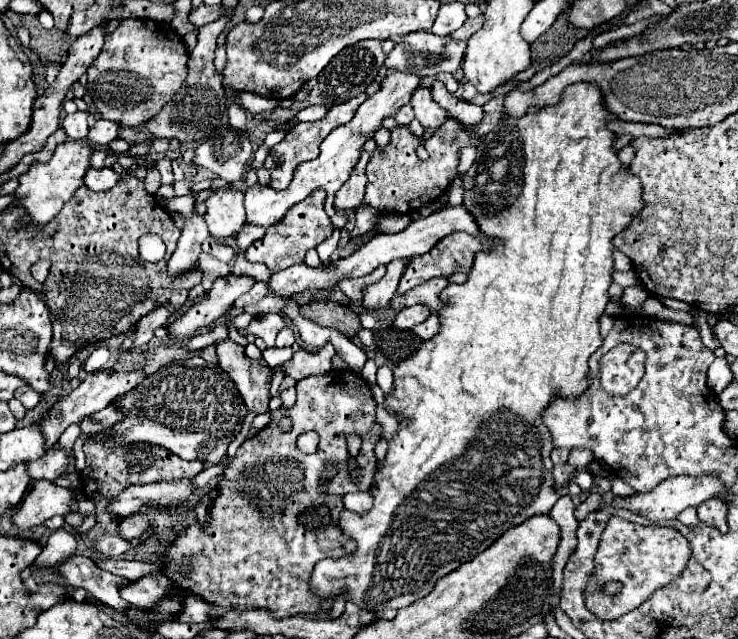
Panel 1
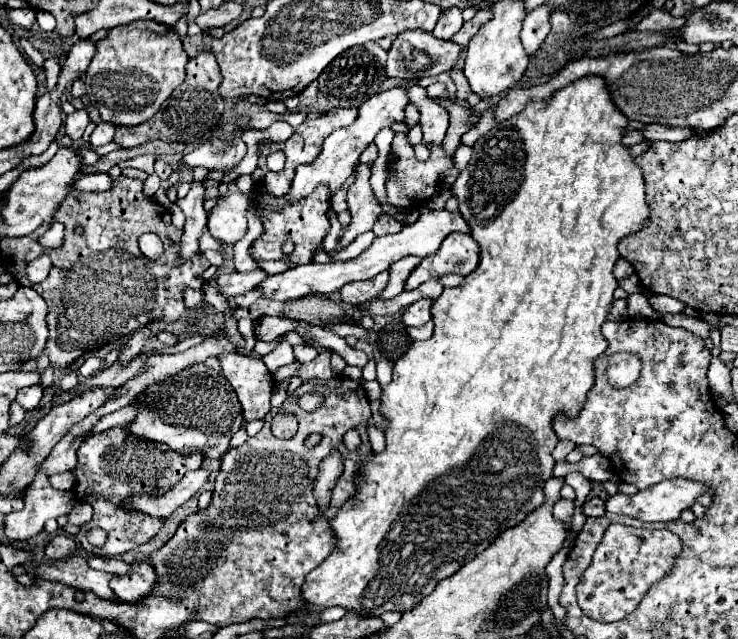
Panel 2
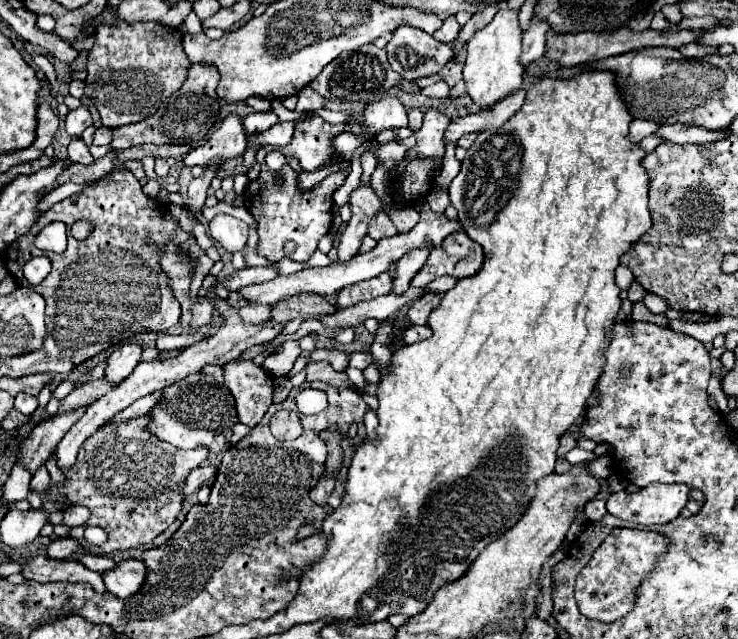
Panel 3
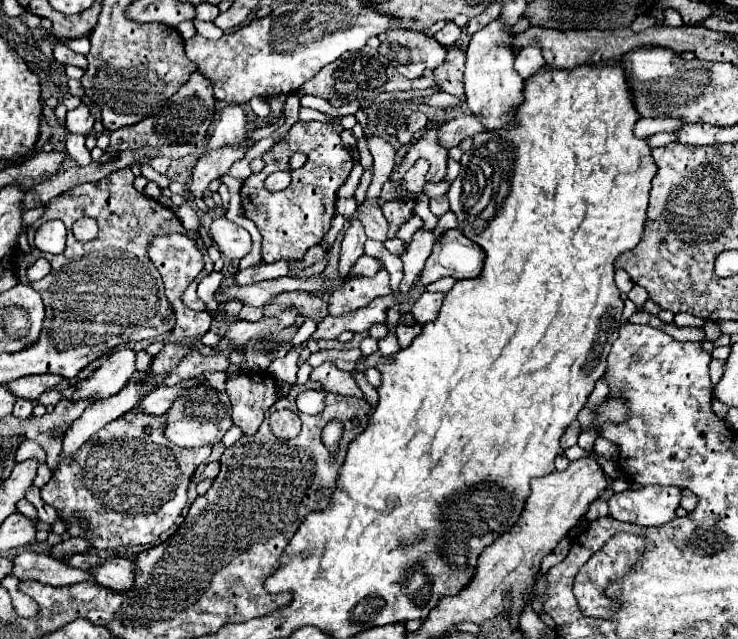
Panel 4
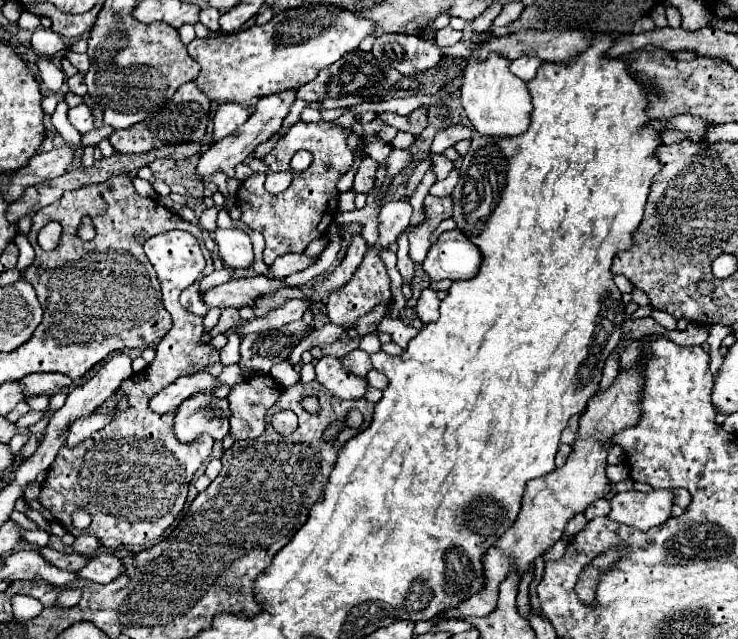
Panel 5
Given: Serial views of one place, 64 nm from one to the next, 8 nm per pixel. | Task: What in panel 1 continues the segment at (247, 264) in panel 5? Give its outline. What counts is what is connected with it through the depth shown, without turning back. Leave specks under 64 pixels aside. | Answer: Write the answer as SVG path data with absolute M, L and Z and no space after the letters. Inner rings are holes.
M216 190L206 200L208 212L204 214L208 230L214 238L228 238L238 236L238 232L246 224L246 210L244 210L244 192L240 190Z

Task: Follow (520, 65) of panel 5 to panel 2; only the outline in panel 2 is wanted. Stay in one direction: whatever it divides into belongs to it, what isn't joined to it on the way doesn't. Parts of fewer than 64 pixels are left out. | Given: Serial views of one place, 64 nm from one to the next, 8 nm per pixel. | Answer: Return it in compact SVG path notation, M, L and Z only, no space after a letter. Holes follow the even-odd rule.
M538 6L534 12L530 12L524 18L524 28L522 28L522 44L528 56L532 56L536 50L540 50L544 38L550 32L550 6Z

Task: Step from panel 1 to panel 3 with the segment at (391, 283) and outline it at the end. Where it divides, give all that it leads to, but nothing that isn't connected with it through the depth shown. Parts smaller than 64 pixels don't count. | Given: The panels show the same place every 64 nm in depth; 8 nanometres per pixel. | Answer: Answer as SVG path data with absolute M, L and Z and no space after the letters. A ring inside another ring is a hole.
M420 248L420 250L412 250L406 252L400 260L398 260L398 276L394 280L394 294L404 294L412 282L412 278L420 272L420 268L424 266L426 258L430 254L430 248Z

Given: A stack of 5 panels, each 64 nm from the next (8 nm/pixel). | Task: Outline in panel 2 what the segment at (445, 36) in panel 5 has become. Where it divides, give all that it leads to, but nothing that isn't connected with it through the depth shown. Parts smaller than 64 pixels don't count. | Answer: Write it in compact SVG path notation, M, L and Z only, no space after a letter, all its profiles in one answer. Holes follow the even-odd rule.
M450 8L448 12L442 12L436 28L434 28L434 36L440 40L450 40L460 28L462 28L462 16L460 16L460 8Z

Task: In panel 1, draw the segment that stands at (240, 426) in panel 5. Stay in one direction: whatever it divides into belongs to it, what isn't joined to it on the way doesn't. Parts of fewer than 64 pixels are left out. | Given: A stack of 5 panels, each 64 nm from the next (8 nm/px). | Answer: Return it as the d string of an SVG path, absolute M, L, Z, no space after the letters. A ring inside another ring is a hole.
M222 340L216 344L218 364L236 384L246 408L254 414L268 412L270 402L270 368L262 360L262 368L244 356L244 348L232 340Z

